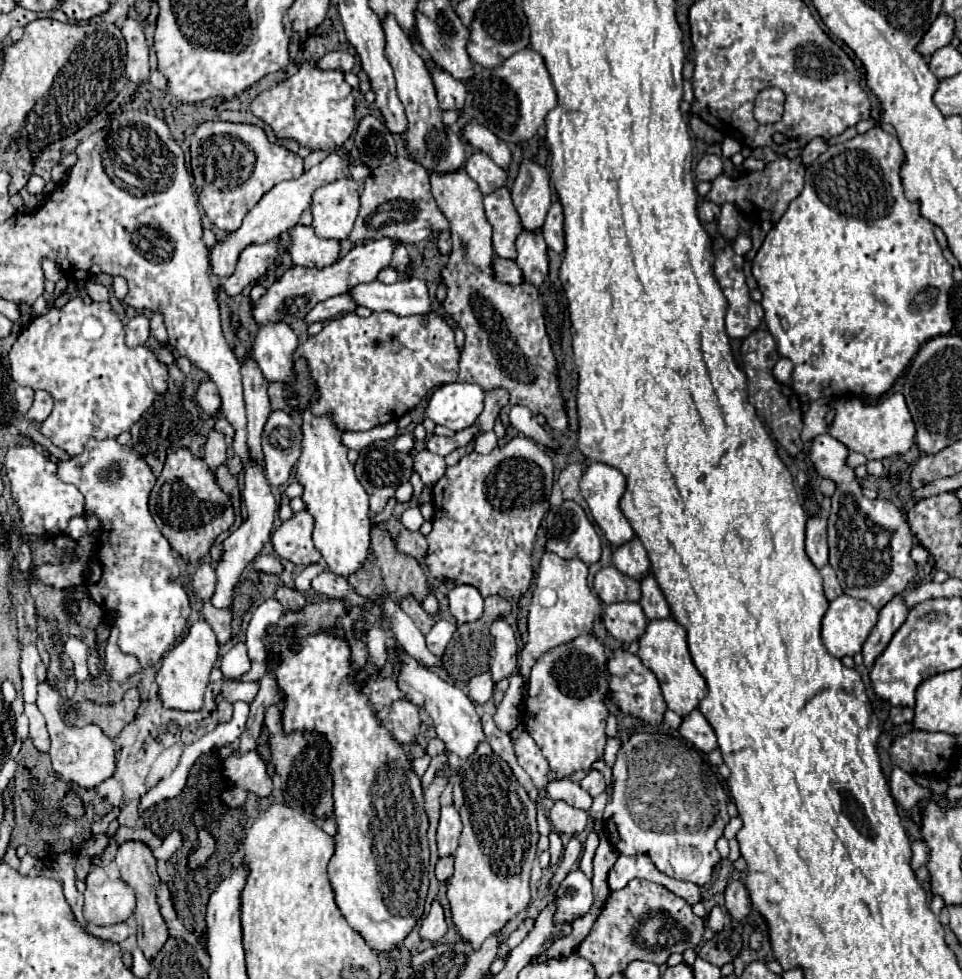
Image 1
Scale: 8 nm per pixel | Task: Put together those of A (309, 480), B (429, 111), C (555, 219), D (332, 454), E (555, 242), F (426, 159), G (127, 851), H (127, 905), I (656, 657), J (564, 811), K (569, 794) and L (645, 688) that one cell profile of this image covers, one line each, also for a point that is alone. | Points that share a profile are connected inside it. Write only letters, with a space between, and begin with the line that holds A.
A D
B F
C E
G
H
I
J
K
L

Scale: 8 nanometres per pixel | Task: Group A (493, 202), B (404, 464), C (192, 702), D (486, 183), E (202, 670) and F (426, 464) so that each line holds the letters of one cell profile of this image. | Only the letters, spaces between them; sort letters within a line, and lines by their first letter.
A
B
C E
D
F

